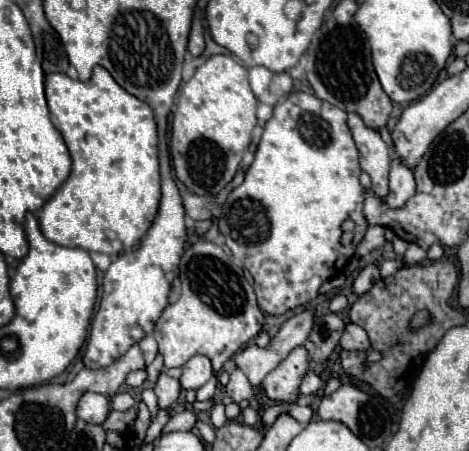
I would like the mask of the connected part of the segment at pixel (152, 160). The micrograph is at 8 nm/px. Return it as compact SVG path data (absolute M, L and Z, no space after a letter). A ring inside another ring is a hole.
M94 67L90 81L74 81L64 73L52 73L44 79L46 101L54 127L62 133L72 155L72 173L68 181L40 209L38 223L52 243L64 247L82 247L84 251L106 253L118 257L134 251L142 243L142 235L150 229L160 203L160 169L158 169L158 137L152 109L126 93L104 67Z

